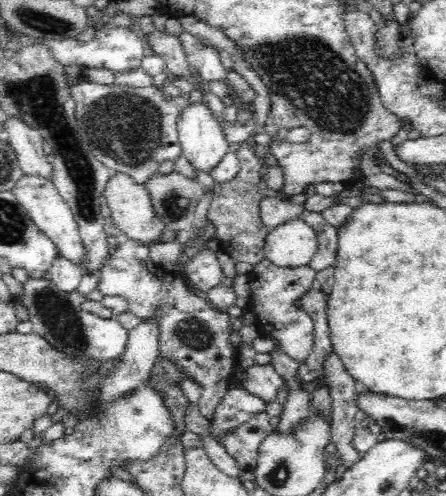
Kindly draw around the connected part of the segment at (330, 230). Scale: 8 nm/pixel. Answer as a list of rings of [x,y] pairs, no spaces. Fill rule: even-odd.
[[[304,209],[300,219],[304,220],[318,236],[319,247],[316,254],[311,258],[309,265],[316,271],[324,267],[331,267],[336,263],[338,235],[337,228],[327,222],[320,212]]]

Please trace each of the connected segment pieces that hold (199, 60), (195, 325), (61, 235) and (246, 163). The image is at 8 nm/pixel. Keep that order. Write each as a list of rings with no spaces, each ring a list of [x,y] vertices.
[[[183,32],[180,35],[182,49],[186,53],[186,61],[192,70],[196,69],[201,79],[206,81],[225,81],[229,70],[221,64],[218,52],[215,46],[204,46],[196,35]]]
[[[126,240],[119,244],[98,275],[98,289],[103,296],[120,296],[126,300],[129,311],[139,318],[140,323],[156,318],[160,327],[159,354],[173,362],[186,379],[202,386],[197,405],[212,421],[218,403],[232,384],[230,374],[235,367],[236,348],[228,341],[232,332],[230,316],[212,308],[203,294],[188,288],[180,272],[167,272],[154,264],[149,247],[139,242]]]
[[[22,176],[22,179],[16,184],[11,191],[25,208],[26,214],[36,223],[36,226],[52,242],[55,242],[59,250],[59,256],[64,257],[80,267],[80,260],[85,254],[85,248],[81,244],[79,235],[79,226],[75,221],[70,207],[64,202],[64,199],[58,193],[52,181],[45,181],[41,177]]]
[[[246,141],[238,143],[236,151],[239,158],[240,170],[234,179],[228,183],[216,183],[214,198],[207,211],[207,218],[215,226],[215,236],[222,249],[229,252],[234,262],[248,262],[253,266],[265,259],[263,244],[271,228],[267,227],[260,218],[259,208],[262,196],[258,192],[261,180],[262,165]]]

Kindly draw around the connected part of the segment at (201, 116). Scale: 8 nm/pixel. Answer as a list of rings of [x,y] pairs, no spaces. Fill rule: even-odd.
[[[204,99],[200,104],[190,105],[183,111],[177,126],[179,141],[183,150],[183,155],[190,161],[192,168],[198,172],[207,172],[210,174],[212,169],[219,165],[228,152],[228,141],[223,132],[223,128],[214,113],[206,107]]]

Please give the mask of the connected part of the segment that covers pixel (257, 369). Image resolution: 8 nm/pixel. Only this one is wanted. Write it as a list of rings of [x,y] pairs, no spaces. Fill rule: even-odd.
[[[271,363],[253,364],[246,369],[246,380],[243,386],[251,394],[262,398],[269,405],[276,399],[278,390],[285,386],[286,379],[280,377]]]

